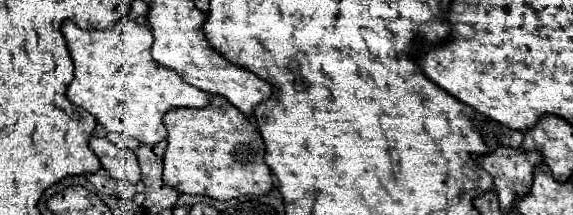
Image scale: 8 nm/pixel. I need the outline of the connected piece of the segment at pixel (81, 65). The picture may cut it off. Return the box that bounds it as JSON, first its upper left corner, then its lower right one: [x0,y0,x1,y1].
[61,18,211,144]

